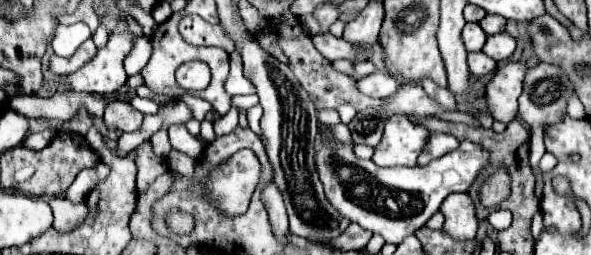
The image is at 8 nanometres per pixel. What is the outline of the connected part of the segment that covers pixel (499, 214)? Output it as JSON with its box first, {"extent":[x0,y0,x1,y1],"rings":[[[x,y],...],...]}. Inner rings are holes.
{"extent":[487,209,511,231],"rings":[[[499,209],[499,211],[493,211],[491,215],[489,215],[489,219],[487,219],[497,231],[501,231],[501,229],[507,229],[509,225],[511,225],[511,211],[503,211],[503,209]]]}

